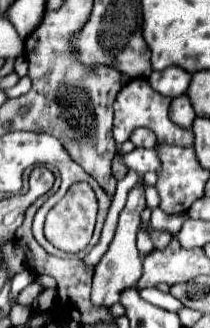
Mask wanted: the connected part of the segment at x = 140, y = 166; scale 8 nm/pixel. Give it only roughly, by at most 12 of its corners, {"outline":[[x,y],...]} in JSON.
{"outline":[[136,148],[124,156],[130,170],[144,176],[160,168],[156,148]]}

